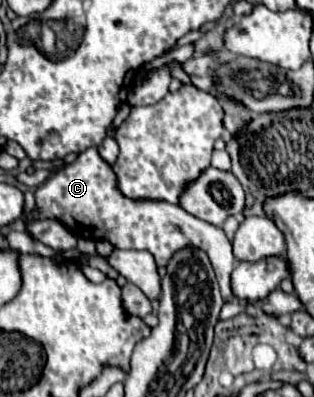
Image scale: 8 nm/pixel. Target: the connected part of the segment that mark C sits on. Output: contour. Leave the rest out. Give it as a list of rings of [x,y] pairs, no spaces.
[[[87,148],[77,154],[75,162],[67,164],[51,178],[47,178],[35,192],[37,212],[33,218],[61,220],[73,234],[89,240],[109,240],[115,248],[135,248],[153,254],[157,266],[167,266],[175,252],[183,248],[203,250],[217,274],[221,294],[225,300],[233,300],[229,290],[229,274],[237,264],[231,242],[219,226],[211,226],[187,214],[181,206],[167,202],[133,202],[125,198],[115,186],[115,174],[111,166],[99,156],[97,148]]]

